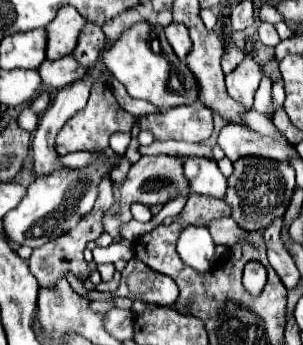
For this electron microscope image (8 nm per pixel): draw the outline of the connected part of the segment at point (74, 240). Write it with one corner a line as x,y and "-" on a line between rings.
104,178
100,182
100,196
96,200
96,208
92,208
92,212
68,234
68,236
60,236
60,240
52,240
40,248
36,248
28,260
28,266
30,266
30,272
38,278
40,286
54,286
58,278
64,276
64,272
72,272
76,274
78,280
86,280
90,270
88,270
88,264
82,256
84,248
86,248
86,242
98,238
104,230
102,230
102,224
100,224
100,218
102,218
102,212
108,210
108,206
112,206
114,202
114,194
112,194
112,180
110,178

